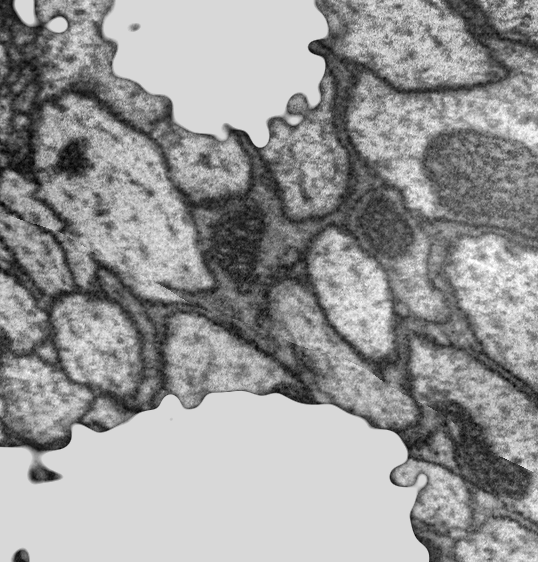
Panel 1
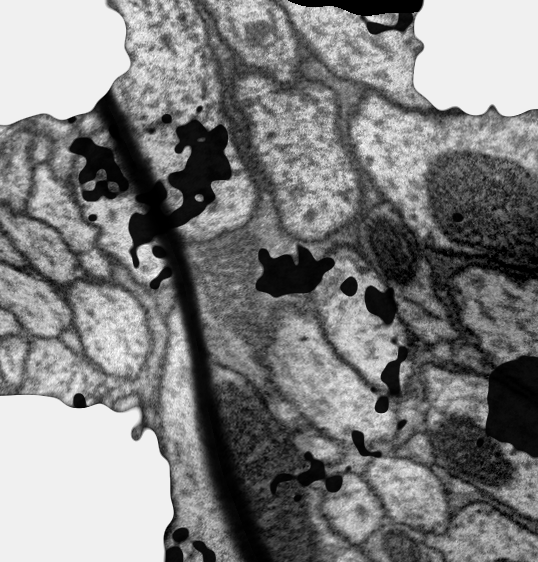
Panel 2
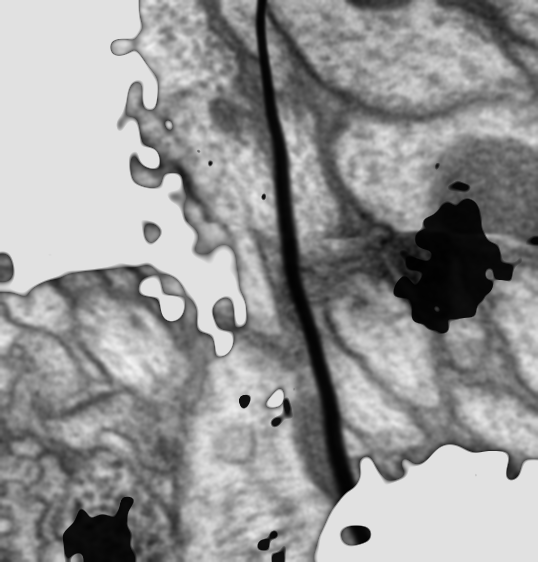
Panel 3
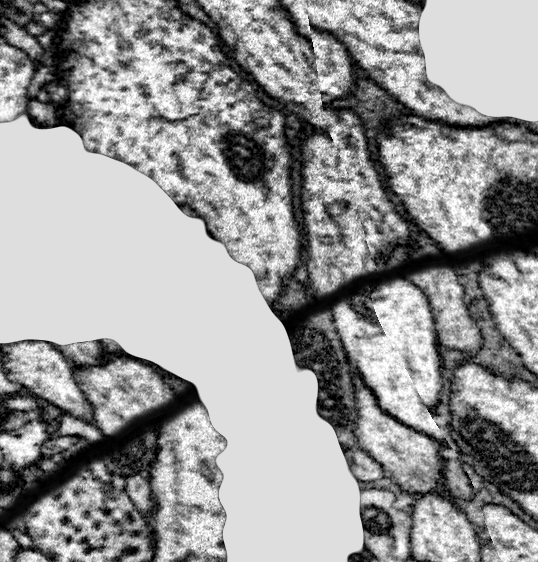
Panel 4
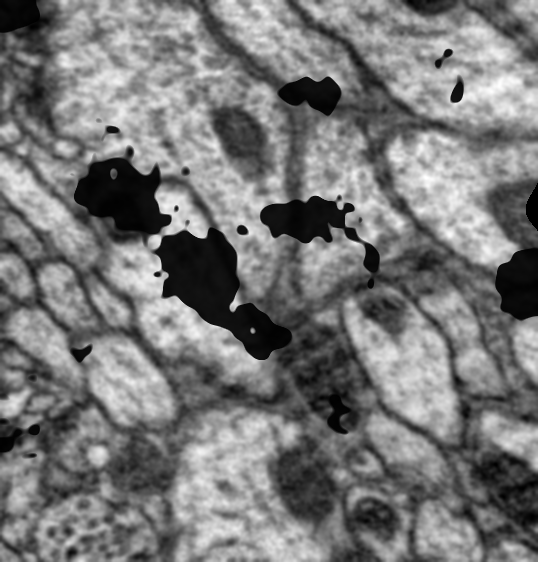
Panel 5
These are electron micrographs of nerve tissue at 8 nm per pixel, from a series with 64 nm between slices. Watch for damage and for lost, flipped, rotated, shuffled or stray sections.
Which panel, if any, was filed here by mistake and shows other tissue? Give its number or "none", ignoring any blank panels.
none

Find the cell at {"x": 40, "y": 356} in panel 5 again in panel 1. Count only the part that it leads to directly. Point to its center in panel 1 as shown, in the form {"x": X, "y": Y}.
{"x": 8, "y": 307}

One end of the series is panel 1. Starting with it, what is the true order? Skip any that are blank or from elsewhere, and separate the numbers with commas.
1, 2, 3, 4, 5

